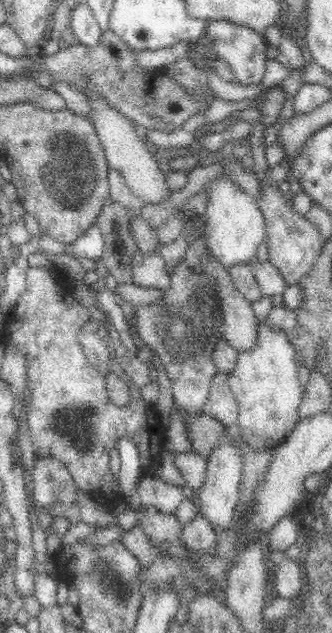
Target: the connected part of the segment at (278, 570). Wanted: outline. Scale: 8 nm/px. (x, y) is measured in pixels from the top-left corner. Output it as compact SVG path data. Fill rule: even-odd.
M272 549L271 561L274 563L274 574L277 593L281 598L293 599L305 593L304 578L301 577L303 568L298 563L287 558L283 551Z

